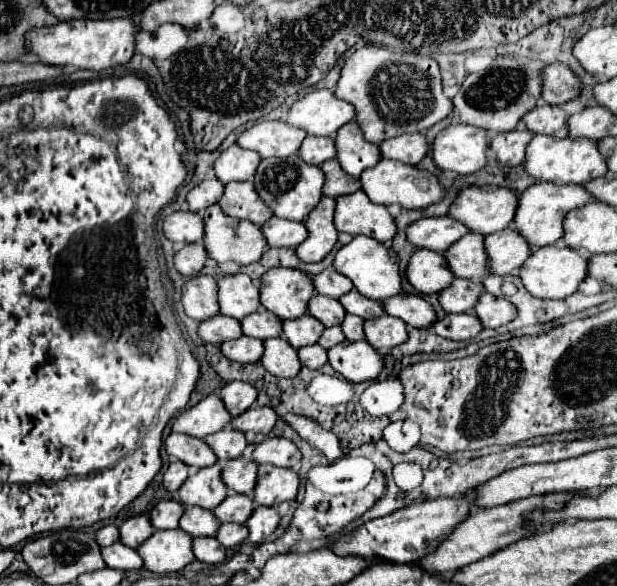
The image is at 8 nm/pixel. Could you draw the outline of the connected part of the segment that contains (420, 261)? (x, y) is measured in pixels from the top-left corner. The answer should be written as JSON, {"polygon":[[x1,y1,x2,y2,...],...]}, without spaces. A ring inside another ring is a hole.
{"polygon":[[420,248,408,262,406,278,420,294,438,294,450,286,454,274,446,266,442,254]]}

